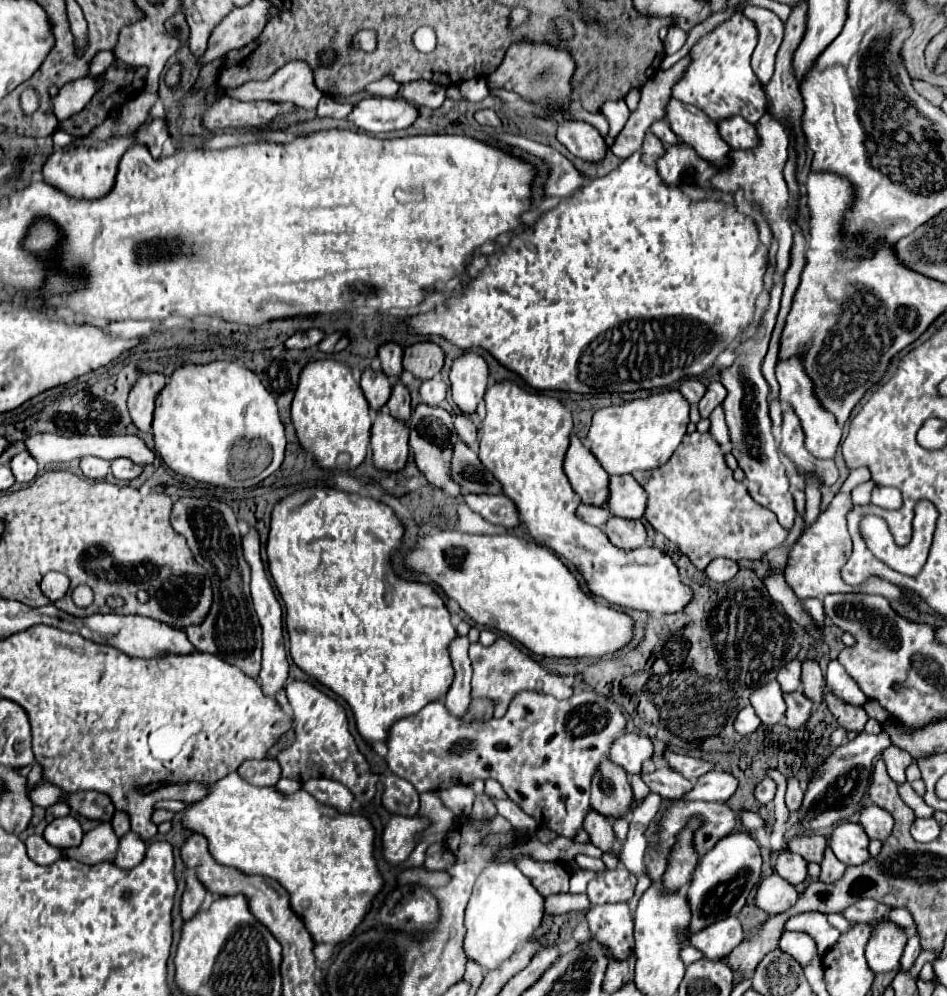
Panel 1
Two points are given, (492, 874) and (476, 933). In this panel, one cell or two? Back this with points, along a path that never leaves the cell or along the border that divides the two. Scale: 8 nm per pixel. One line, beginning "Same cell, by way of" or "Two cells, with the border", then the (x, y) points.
Same cell, by way of (500, 901)

